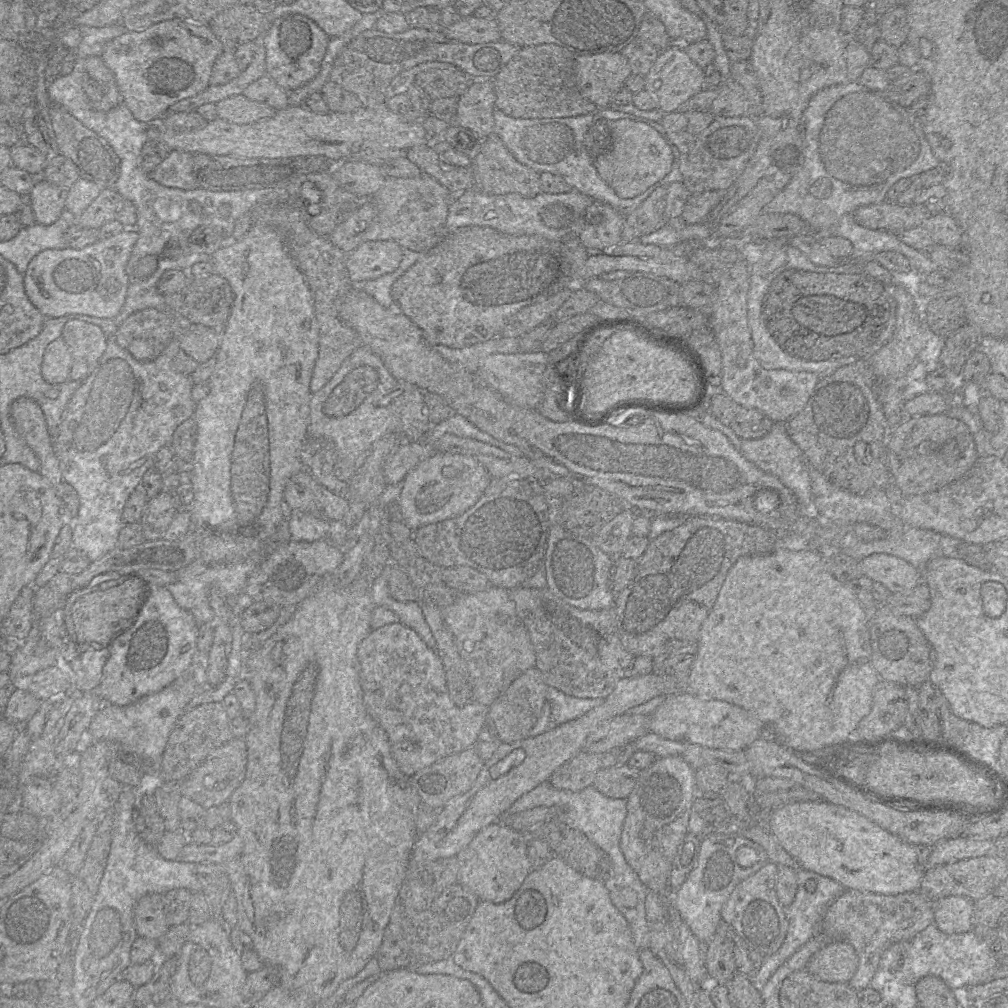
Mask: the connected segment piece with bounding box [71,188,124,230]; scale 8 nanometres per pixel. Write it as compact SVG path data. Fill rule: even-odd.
M102 189L98 197L72 223L98 230L115 219L115 214L124 198L114 189Z

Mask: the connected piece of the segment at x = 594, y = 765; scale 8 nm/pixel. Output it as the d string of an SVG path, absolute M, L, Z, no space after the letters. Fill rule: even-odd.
M581 751L557 768L549 782L557 789L578 792L592 786L601 769L601 755Z

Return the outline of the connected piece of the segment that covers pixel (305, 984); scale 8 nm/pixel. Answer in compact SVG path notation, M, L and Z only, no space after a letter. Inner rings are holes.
M325 576L321 587L295 606L291 618L283 626L260 647L244 652L243 679L249 681L256 704L254 713L248 719L249 731L244 737L248 752L246 775L228 801L236 834L231 841L220 845L198 845L189 841L176 860L195 864L213 863L223 867L237 901L236 926L250 936L253 950L264 965L278 969L278 984L288 992L306 994L313 1003L331 997L342 982L354 977L376 956L391 913L399 900L399 891L416 839L416 811L422 803L411 785L410 777L398 768L385 731L368 714L363 700L357 650L361 641L372 631L370 622L374 608L370 592L341 593L333 586L332 577Z

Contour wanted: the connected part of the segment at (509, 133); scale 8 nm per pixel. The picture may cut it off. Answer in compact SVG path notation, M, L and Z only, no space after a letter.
M495 108L494 134L496 134L512 155L522 164L530 167L537 173L549 172L559 175L570 184L573 190L586 194L594 200L607 203L621 213L626 213L641 204L656 188L669 185L673 182L682 182L682 175L679 169L679 151L668 139L664 132L665 140L673 153L672 168L665 177L650 186L646 191L633 198L623 199L616 195L610 186L599 176L594 167L594 157L585 147L585 133L595 122L595 114L585 114L564 118L539 118L522 119L507 116Z

